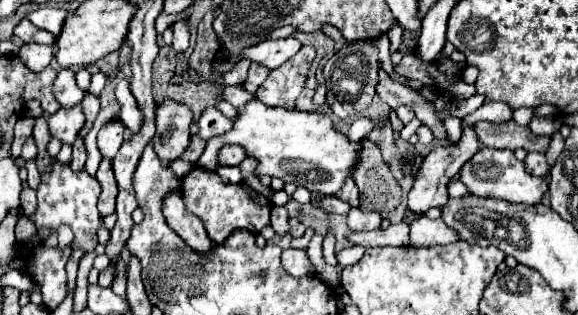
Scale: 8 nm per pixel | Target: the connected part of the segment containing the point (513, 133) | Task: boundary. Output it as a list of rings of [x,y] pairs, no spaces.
[[[514,120],[506,124],[478,122],[476,124],[478,140],[490,148],[524,148],[526,152],[546,152],[550,136],[536,136],[528,126],[518,126]]]

